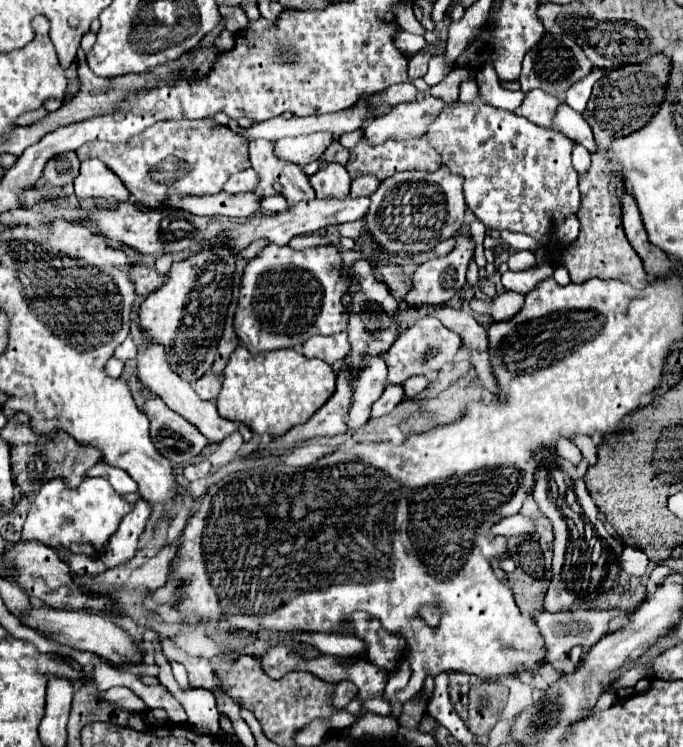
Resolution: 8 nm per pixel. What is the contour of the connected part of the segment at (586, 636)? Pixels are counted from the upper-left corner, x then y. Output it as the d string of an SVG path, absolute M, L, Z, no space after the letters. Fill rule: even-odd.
M567 610L567 612L541 612L537 626L547 644L547 662L555 662L561 654L567 654L573 646L589 650L599 638L609 632L611 618L617 616L617 610Z

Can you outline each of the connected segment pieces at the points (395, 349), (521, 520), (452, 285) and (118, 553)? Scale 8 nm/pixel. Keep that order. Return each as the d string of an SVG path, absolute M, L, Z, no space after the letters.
M435 316L421 318L415 326L411 326L407 332L403 332L395 340L395 344L391 344L391 348L387 352L383 352L381 358L385 360L385 364L389 368L387 384L399 384L401 386L411 376L425 376L429 372L439 370L443 364L453 362L459 346L461 346L461 338L455 332L451 332L449 328L445 328L441 324L441 320L437 320Z
M515 514L509 518L499 520L499 524L495 524L495 528L491 528L491 536L517 536L517 534L531 534L533 530L533 522L523 516L523 514Z
M459 234L457 236L457 246L451 254L447 256L441 256L441 258L433 258L433 260L427 260L425 264L421 264L413 276L411 276L411 290L407 292L407 306L413 306L413 308L419 308L423 304L445 304L447 300L451 300L465 284L465 272L467 272L467 266L473 258L473 240L471 236L463 236Z
M139 498L133 506L133 510L121 520L117 532L111 536L107 552L103 554L103 562L107 568L115 568L119 564L125 564L131 560L137 552L137 540L141 532L145 530L145 522L151 516L151 506L145 504L143 498Z

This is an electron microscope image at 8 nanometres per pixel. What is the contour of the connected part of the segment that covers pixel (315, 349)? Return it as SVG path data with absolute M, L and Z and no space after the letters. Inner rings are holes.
M347 330L335 336L313 336L311 340L307 340L307 344L303 344L303 354L307 358L319 358L327 364L345 360L349 350L351 344L347 344Z

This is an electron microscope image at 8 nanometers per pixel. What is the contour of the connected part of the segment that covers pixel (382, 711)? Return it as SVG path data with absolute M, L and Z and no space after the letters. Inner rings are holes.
M379 696L379 698L369 698L363 702L363 710L367 712L373 712L373 714L379 714L379 716L391 716L393 714L393 708Z

